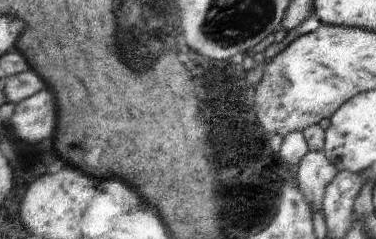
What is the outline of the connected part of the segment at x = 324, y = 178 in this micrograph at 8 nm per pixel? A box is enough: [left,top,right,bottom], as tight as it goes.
[297,151,339,211]

